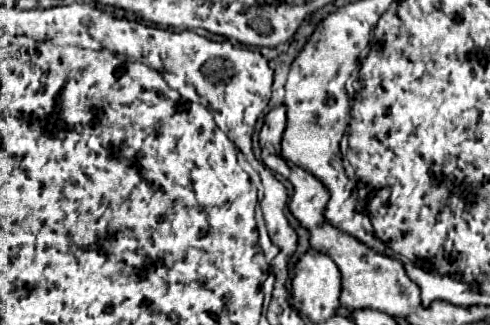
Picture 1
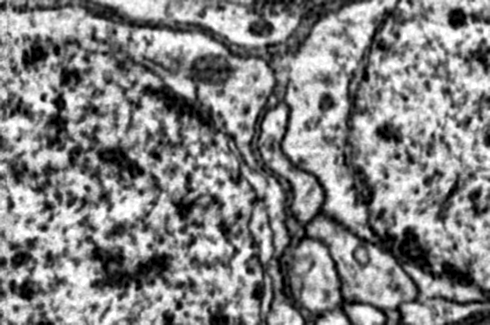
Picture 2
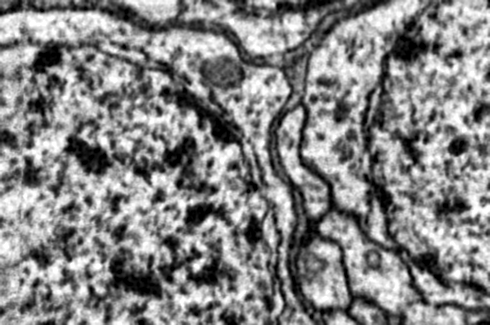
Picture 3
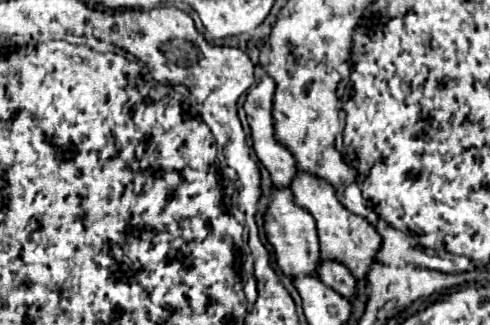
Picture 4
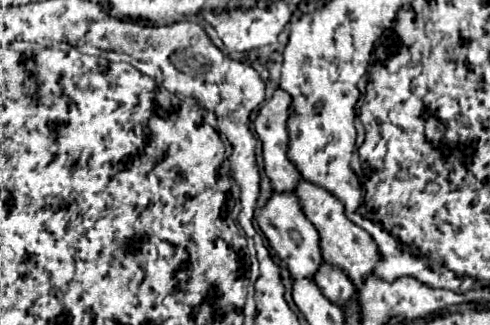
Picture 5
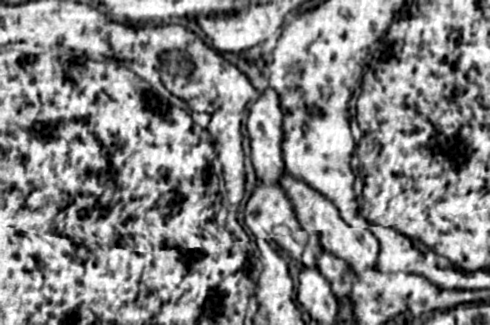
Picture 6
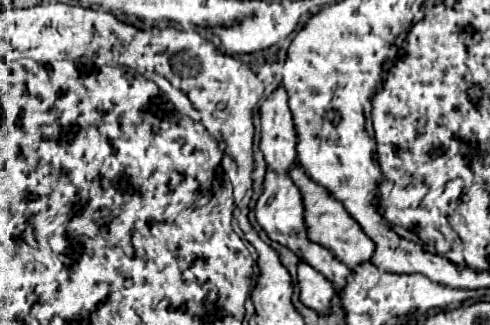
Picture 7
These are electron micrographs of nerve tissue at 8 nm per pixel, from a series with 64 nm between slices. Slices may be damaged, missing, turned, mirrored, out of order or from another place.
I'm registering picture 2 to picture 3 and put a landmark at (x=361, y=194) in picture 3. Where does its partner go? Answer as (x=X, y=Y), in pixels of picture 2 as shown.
(x=347, y=187)

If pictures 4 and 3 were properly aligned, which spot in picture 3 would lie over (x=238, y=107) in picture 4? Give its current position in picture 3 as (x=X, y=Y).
(x=271, y=129)

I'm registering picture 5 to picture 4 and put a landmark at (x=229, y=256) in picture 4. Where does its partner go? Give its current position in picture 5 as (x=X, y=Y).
(x=235, y=269)

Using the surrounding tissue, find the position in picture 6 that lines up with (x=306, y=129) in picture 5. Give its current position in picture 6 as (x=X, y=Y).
(x=297, y=129)

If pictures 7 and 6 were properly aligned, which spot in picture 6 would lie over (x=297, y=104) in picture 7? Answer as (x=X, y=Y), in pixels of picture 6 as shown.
(x=284, y=102)

